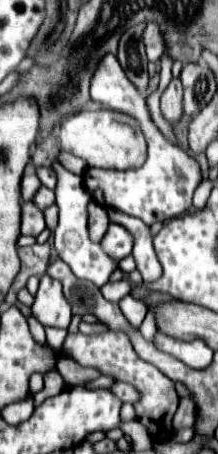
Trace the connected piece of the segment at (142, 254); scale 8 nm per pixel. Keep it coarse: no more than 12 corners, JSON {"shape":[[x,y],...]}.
{"shape":[[107,209],[113,223],[133,235],[133,257],[143,281],[155,281],[161,265],[151,227],[137,217]]}

